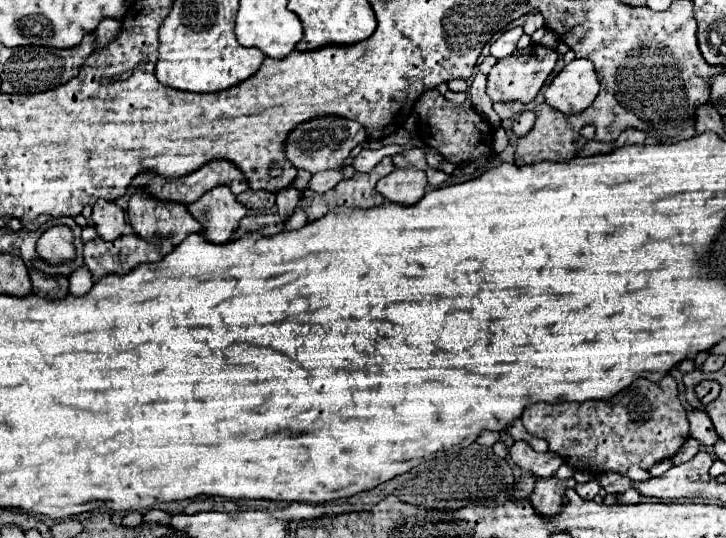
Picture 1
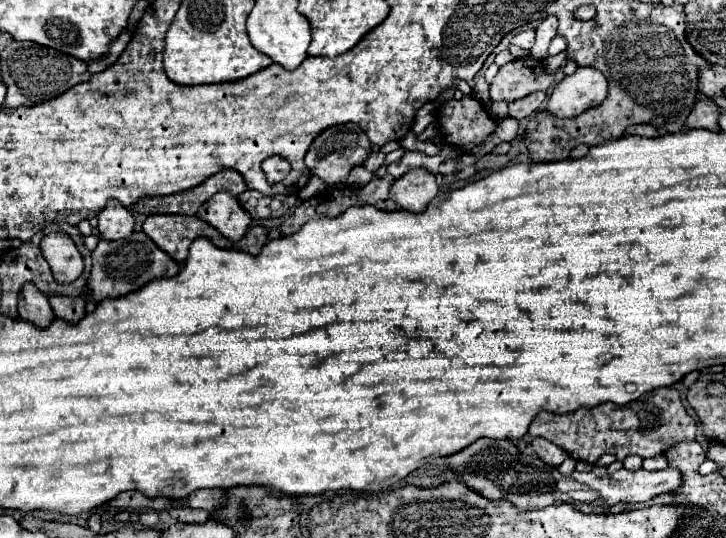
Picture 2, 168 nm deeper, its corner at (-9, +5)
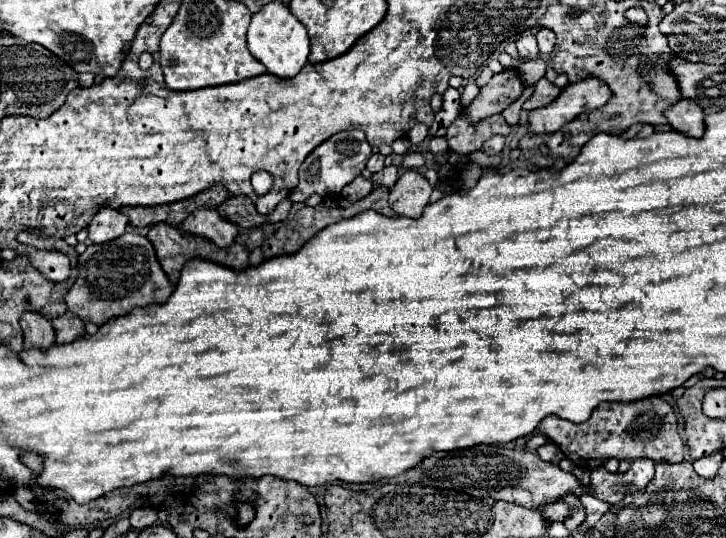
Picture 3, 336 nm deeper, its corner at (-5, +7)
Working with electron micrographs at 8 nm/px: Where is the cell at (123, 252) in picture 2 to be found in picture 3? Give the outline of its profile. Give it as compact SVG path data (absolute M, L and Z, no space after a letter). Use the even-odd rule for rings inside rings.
M124 233L116 241L104 245L88 243L86 251L78 259L78 277L64 295L68 311L80 317L84 323L102 327L106 321L124 317L136 307L160 305L172 295L166 273L162 271L152 243L138 233Z

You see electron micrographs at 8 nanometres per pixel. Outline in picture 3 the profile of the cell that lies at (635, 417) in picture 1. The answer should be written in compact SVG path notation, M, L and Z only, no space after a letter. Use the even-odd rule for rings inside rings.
M648 397L632 403L600 403L584 423L572 423L550 415L540 423L538 431L556 443L574 465L588 471L602 467L612 457L628 463L642 457L654 463L680 463L684 459L684 443L678 433L676 415L662 397Z

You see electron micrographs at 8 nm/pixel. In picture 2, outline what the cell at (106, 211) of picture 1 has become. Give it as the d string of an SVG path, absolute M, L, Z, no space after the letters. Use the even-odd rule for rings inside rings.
M110 199L98 215L98 231L102 239L124 239L134 231L134 215L128 207Z

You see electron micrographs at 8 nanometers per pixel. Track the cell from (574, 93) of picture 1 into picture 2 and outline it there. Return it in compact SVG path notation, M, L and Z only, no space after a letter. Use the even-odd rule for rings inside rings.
M578 67L572 75L564 77L552 91L548 111L556 117L576 117L606 99L606 77L590 67Z

